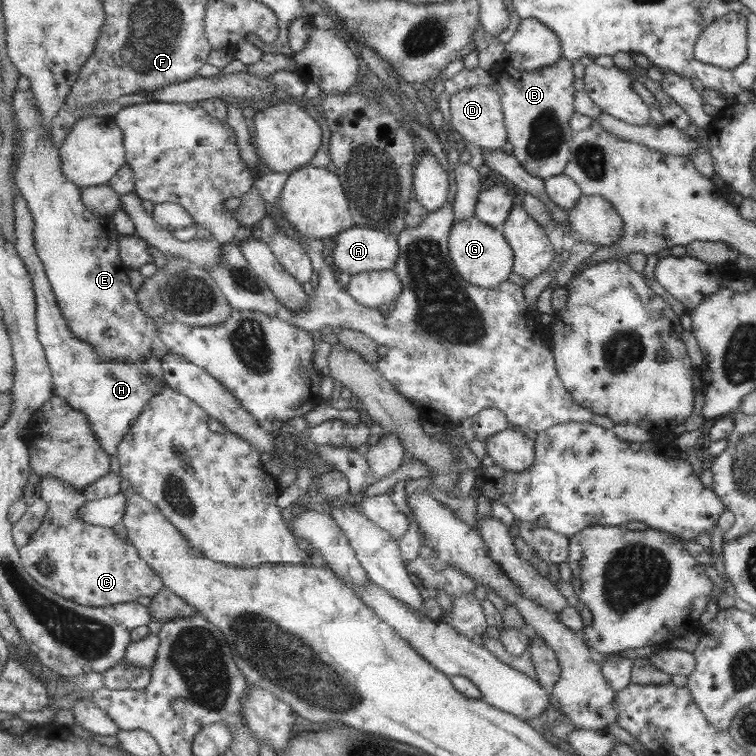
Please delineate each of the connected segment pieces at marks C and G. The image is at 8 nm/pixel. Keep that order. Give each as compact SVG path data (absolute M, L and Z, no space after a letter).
M48 476L46 480L41 480L41 488L42 498L47 501L49 507L48 515L30 544L21 547L25 567L40 584L78 604L95 607L117 605L120 602L136 602L142 596L153 599L166 589L162 575L142 557L141 550L134 543L129 539L120 538L113 527L98 526L82 517L81 511L91 502L85 493L62 482L56 476Z
M472 216L466 220L457 220L453 223L450 233L450 258L456 264L457 270L474 286L496 288L502 282L508 281L513 271L513 247L499 228L482 222Z

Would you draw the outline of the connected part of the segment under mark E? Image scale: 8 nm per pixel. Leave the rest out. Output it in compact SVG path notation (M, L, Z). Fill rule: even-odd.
M17 90L15 94L16 112L22 124L22 146L24 151L20 155L20 164L17 169L17 181L23 195L30 201L34 217L37 222L38 254L46 265L46 272L53 282L58 302L61 303L62 312L68 319L70 329L78 335L78 338L86 340L98 347L98 351L106 359L114 359L121 362L122 359L130 359L137 362L142 357L158 357L162 359L170 353L169 346L161 337L161 331L153 316L142 309L140 290L134 288L130 280L130 272L133 267L125 263L122 258L120 237L122 234L117 229L115 222L105 219L105 215L99 215L86 206L82 187L72 182L64 170L62 149L56 146L52 139L52 131L46 125L46 117L42 107L38 105L37 94L33 90Z

